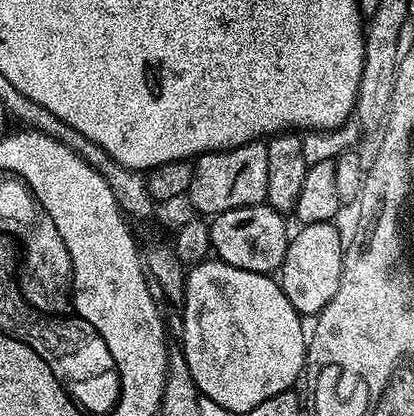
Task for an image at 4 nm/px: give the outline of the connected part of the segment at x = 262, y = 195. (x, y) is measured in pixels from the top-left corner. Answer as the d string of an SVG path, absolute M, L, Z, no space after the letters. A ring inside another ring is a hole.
M252 140L237 148L227 148L225 152L205 152L199 157L192 169L186 200L197 208L195 211L201 217L211 218L226 210L265 203L268 181L267 143Z

